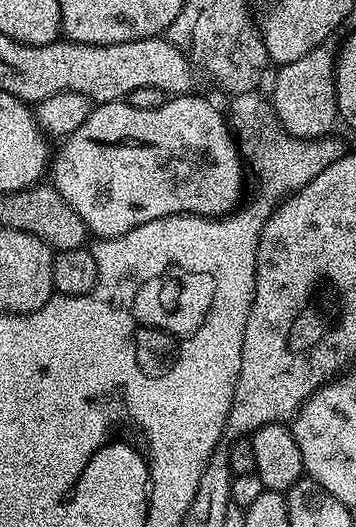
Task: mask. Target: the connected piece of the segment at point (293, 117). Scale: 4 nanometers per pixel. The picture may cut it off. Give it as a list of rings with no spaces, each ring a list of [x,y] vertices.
[[[326,44],[311,48],[307,56],[299,56],[299,60],[291,60],[280,67],[277,79],[273,82],[271,101],[277,121],[292,138],[323,138],[334,133],[333,125],[338,125],[339,111],[337,108],[337,54],[334,47]]]

